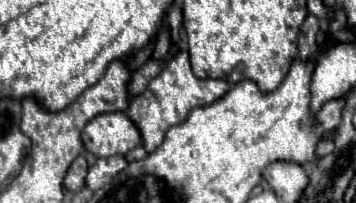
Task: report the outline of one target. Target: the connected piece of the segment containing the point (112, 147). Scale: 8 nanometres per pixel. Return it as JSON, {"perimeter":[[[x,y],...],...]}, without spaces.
{"perimeter":[[[110,112],[92,118],[82,130],[84,148],[96,156],[108,158],[114,154],[128,154],[140,146],[140,130],[126,112]]]}

